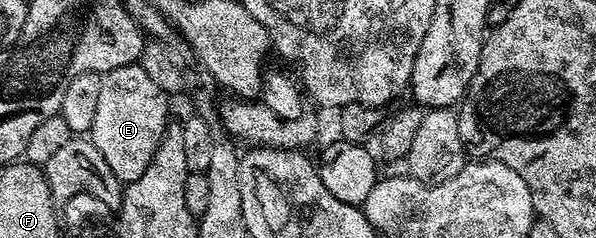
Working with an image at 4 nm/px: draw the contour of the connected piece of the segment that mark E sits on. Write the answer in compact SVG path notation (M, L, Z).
M141 63L120 66L103 75L100 99L96 101L96 122L92 122L88 136L93 140L96 150L104 154L104 162L112 166L112 174L116 174L118 180L129 182L140 178L144 170L148 170L148 162L152 162L156 150L162 145L162 136L171 119L170 104L166 101L166 96L164 89L156 86L156 82L152 82L148 74L144 74Z

